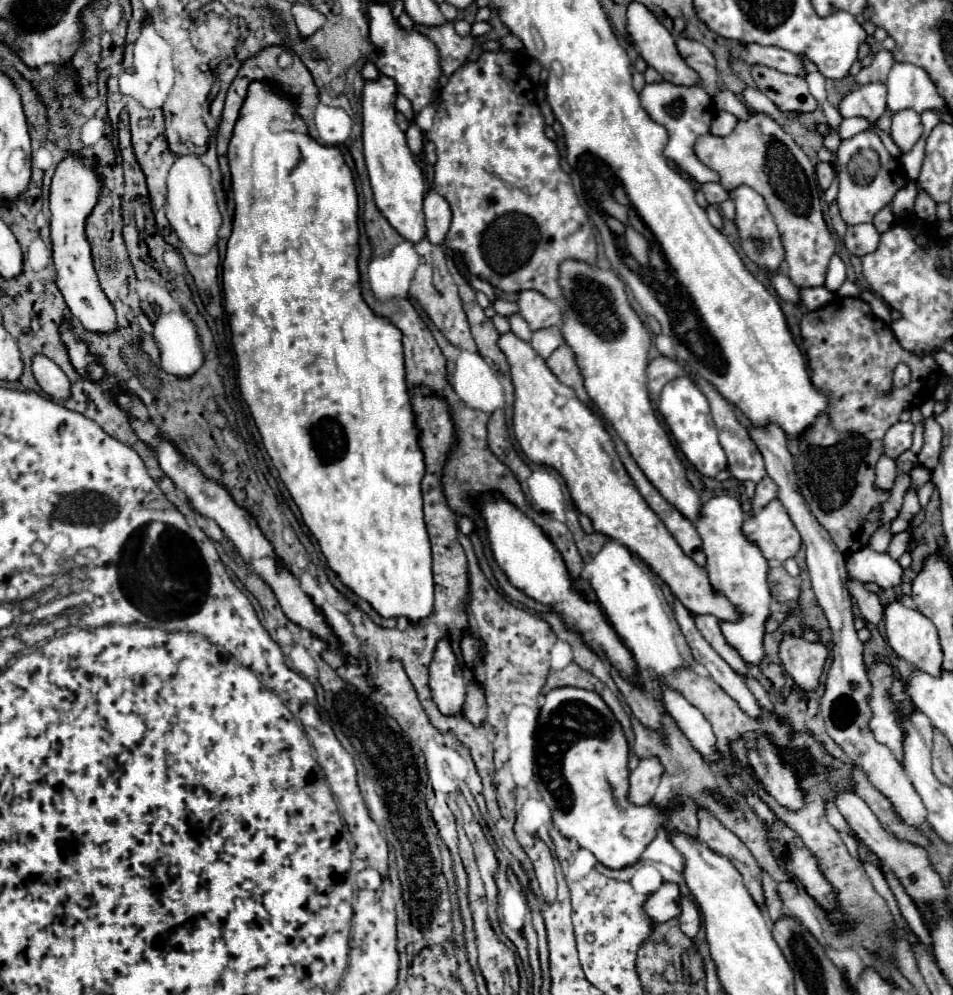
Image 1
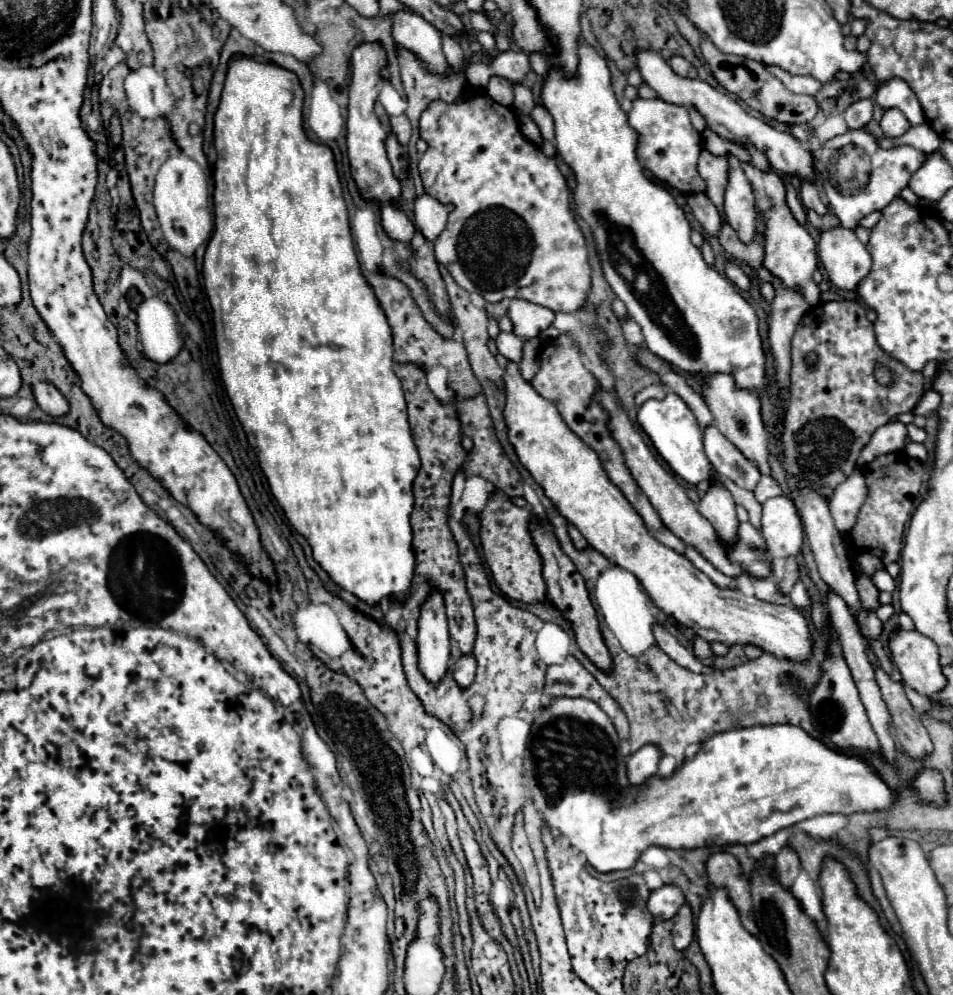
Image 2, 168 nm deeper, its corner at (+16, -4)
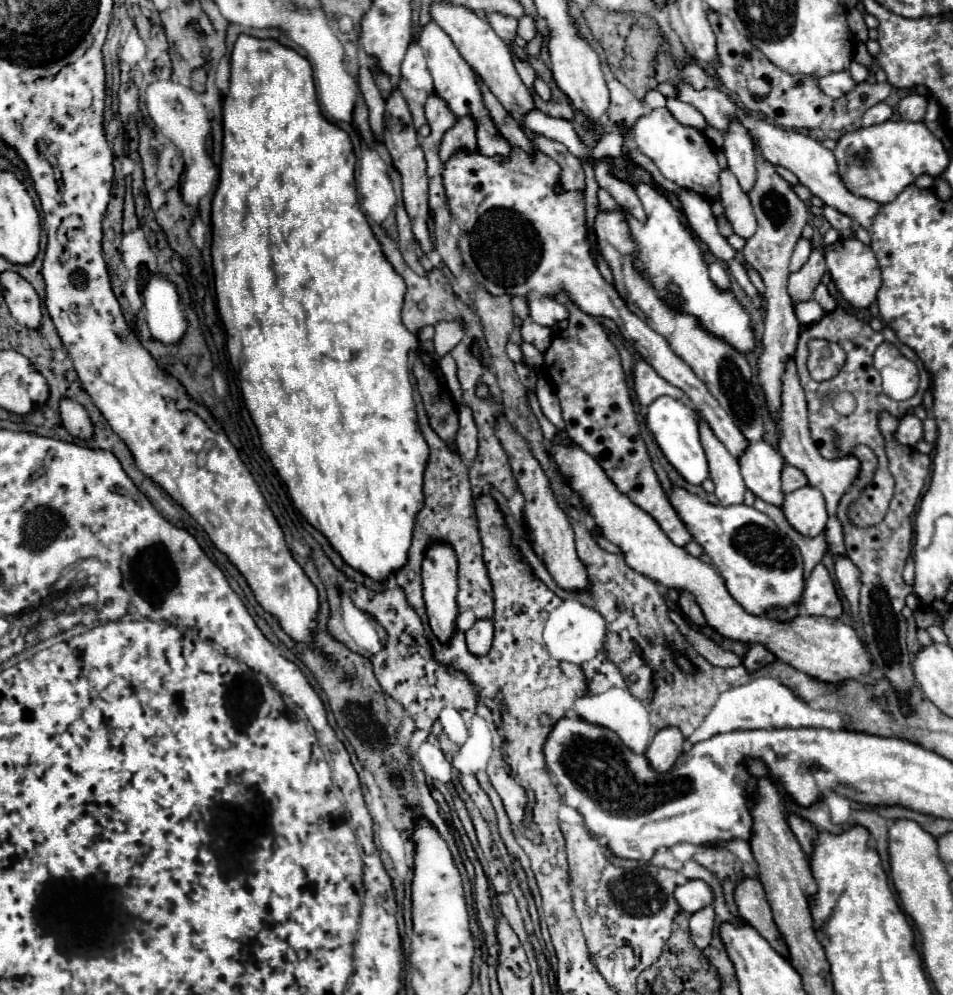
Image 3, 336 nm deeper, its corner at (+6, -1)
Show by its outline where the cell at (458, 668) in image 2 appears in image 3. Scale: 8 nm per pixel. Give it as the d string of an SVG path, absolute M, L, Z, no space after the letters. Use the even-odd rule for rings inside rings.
M492 618L476 620L476 624L466 632L466 642L470 652L474 652L476 656L484 656L492 646L492 636L494 636Z

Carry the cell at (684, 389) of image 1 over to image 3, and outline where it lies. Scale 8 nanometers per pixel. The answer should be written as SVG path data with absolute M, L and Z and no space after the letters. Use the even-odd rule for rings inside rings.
M662 396L650 404L646 424L648 424L650 432L654 434L666 460L678 470L678 474L688 484L702 484L708 478L708 462L706 462L704 450L700 444L700 436L698 436L698 416L692 408L684 406L682 402L670 398L670 396Z

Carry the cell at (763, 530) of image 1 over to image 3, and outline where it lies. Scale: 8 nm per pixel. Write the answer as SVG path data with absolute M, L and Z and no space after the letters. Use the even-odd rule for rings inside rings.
M804 486L786 494L782 510L788 522L804 536L818 536L826 528L826 502L822 492L814 486Z

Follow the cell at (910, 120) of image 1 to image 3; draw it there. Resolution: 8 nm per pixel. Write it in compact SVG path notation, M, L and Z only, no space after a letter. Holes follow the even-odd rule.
M908 94L906 98L900 100L898 114L900 114L902 120L918 122L918 120L924 120L926 108L928 108L928 100L924 96L920 96L920 94Z

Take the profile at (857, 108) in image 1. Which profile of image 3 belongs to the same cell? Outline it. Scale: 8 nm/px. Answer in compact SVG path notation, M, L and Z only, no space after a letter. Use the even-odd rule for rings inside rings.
M884 102L872 106L870 110L866 110L864 118L862 118L862 126L874 126L874 124L882 124L892 116L892 108Z

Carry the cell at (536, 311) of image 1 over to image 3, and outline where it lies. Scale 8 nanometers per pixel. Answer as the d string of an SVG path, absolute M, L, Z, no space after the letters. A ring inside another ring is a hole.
M548 296L532 300L528 302L528 306L530 306L530 320L534 320L540 326L556 326L558 322L568 318L568 308Z

